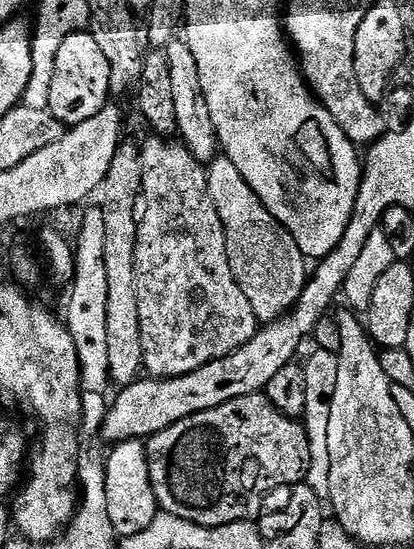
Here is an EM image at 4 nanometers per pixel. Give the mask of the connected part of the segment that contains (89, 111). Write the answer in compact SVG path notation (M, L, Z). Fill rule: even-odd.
M92 32L71 33L63 38L59 52L55 54L54 74L51 79L50 100L47 112L54 121L72 126L93 118L110 101L111 66L99 50Z

